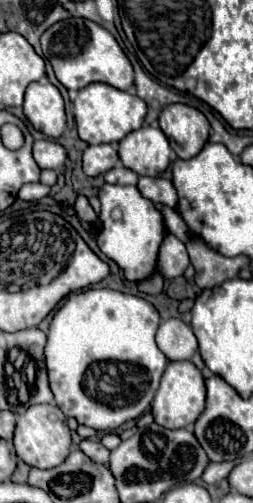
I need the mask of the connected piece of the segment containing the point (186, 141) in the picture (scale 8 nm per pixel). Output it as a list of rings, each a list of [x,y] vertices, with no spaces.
[[[187,104],[165,106],[159,116],[159,126],[175,154],[183,160],[197,156],[209,138],[207,118],[197,108]]]

